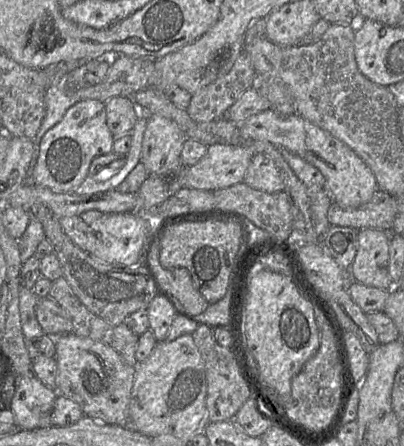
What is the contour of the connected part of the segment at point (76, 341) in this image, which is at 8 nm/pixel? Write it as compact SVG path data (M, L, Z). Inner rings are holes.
M65 333L55 337L57 362L56 391L81 407L84 416L109 425L128 426L128 408L134 384L135 367L127 364L109 344Z

